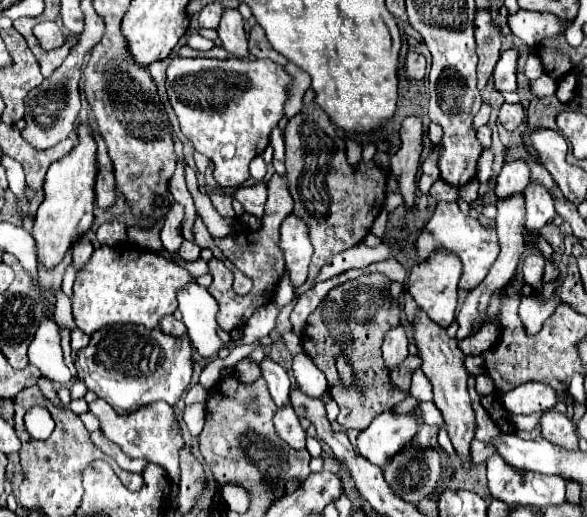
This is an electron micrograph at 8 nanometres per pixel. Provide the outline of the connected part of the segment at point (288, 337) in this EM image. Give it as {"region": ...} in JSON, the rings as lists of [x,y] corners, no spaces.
{"region":[[[284,331],[282,333],[282,339],[284,339],[286,351],[288,351],[290,357],[296,357],[302,351],[302,339],[298,335],[294,335],[292,331]]]}

